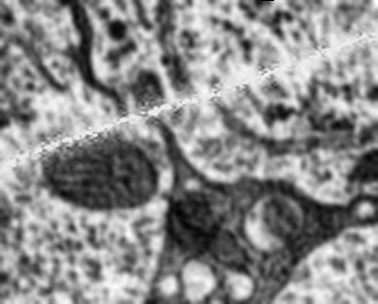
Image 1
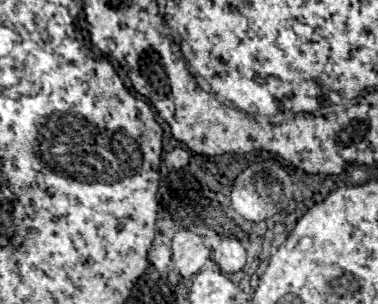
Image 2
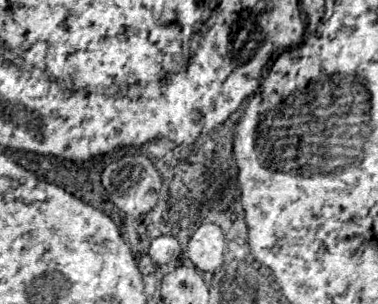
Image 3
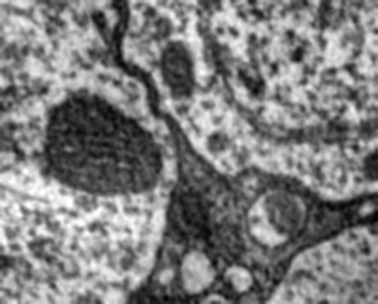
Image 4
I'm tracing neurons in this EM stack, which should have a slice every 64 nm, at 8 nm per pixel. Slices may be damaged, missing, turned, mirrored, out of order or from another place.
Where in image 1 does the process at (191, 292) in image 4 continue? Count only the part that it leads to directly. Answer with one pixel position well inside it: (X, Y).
(199, 283)

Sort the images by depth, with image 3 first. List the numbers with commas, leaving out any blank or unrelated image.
3, 4, 1, 2

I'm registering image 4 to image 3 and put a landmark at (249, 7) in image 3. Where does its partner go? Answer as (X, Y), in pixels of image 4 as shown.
(176, 28)

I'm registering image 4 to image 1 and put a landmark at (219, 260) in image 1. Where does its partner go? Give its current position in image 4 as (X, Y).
(219, 255)

